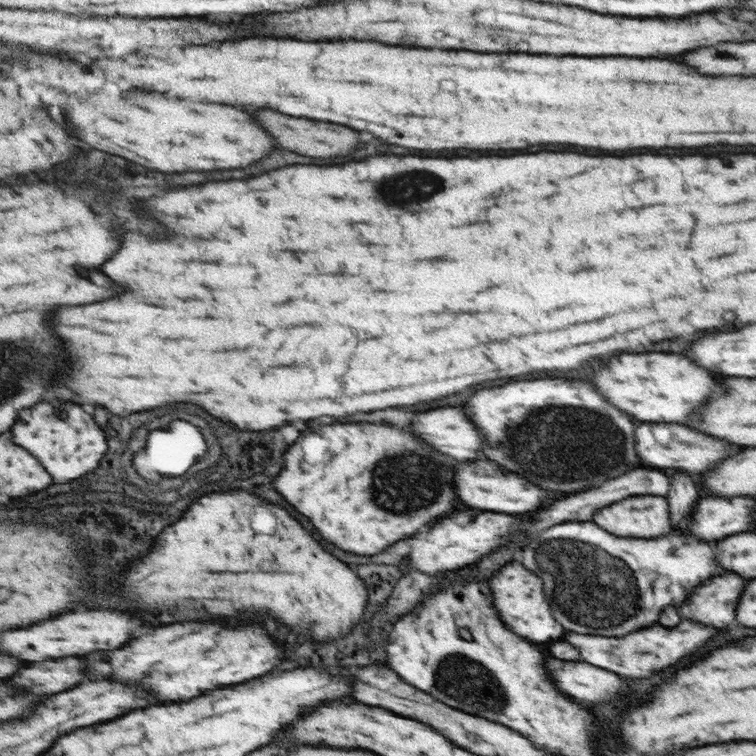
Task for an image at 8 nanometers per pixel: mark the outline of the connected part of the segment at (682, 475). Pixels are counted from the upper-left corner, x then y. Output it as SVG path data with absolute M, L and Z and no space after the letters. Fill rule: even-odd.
M677 470L673 474L673 488L669 488L669 492L667 492L667 500L669 500L669 512L671 512L669 518L675 526L681 524L685 518L689 518L689 514L685 514L685 512L693 510L693 506L697 502L697 490L695 490L693 482L689 480L687 472Z

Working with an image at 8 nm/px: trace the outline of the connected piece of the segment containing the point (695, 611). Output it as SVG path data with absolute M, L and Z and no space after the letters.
M733 572L717 576L709 580L709 584L701 584L701 588L697 588L697 592L693 592L689 600L685 600L685 608L681 608L681 614L689 620L723 628L733 620L741 588L745 584L747 580Z

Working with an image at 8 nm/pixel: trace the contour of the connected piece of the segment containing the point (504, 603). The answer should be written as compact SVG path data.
M507 562L505 566L501 566L497 574L489 578L489 588L493 588L493 604L499 610L501 620L505 620L505 624L519 636L525 636L527 640L533 642L545 642L545 640L557 640L563 634L563 628L553 620L549 612L541 580L521 564Z

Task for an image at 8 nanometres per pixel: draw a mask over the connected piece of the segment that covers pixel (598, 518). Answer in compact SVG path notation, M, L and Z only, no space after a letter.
M629 496L617 504L601 508L591 518L605 532L625 538L657 538L667 532L667 502L659 496Z

